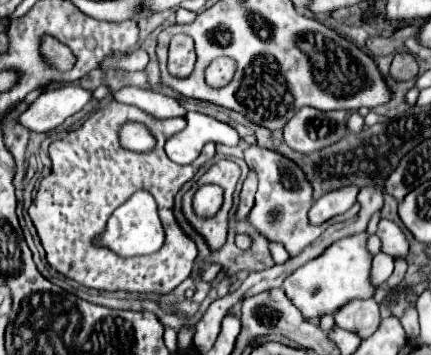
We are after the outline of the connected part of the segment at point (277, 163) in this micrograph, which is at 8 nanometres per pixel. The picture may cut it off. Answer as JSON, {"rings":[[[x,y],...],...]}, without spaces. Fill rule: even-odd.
{"rings":[[[250,147],[244,151],[244,159],[250,169],[254,169],[260,177],[260,185],[256,191],[256,203],[248,215],[248,223],[266,239],[282,243],[290,257],[296,257],[302,249],[306,249],[312,241],[316,241],[324,229],[328,229],[333,223],[352,219],[360,211],[360,203],[352,205],[348,211],[338,215],[322,225],[312,225],[308,221],[308,211],[314,203],[312,199],[312,185],[308,185],[308,179],[304,177],[304,171],[288,157],[284,157],[278,151],[268,151],[264,147]]]}

